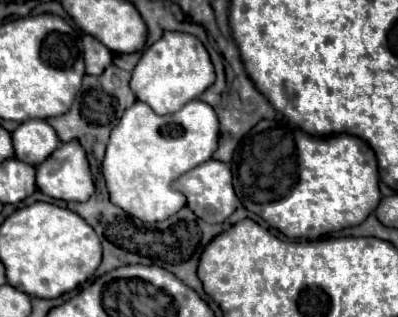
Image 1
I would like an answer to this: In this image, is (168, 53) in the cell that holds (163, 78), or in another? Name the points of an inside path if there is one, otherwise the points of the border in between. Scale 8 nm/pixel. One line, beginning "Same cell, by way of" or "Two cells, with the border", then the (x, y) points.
Same cell, by way of (162, 66)

